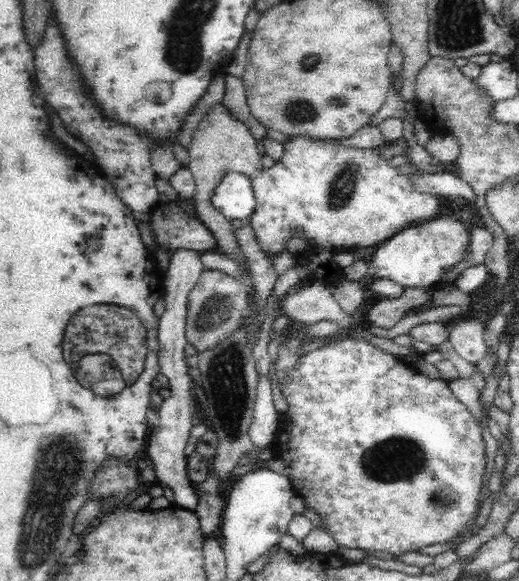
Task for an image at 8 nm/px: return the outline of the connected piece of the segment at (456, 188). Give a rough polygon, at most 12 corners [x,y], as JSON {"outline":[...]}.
{"outline":[[417,169],[410,181],[419,192],[461,196],[476,194],[457,174],[426,174]]}

